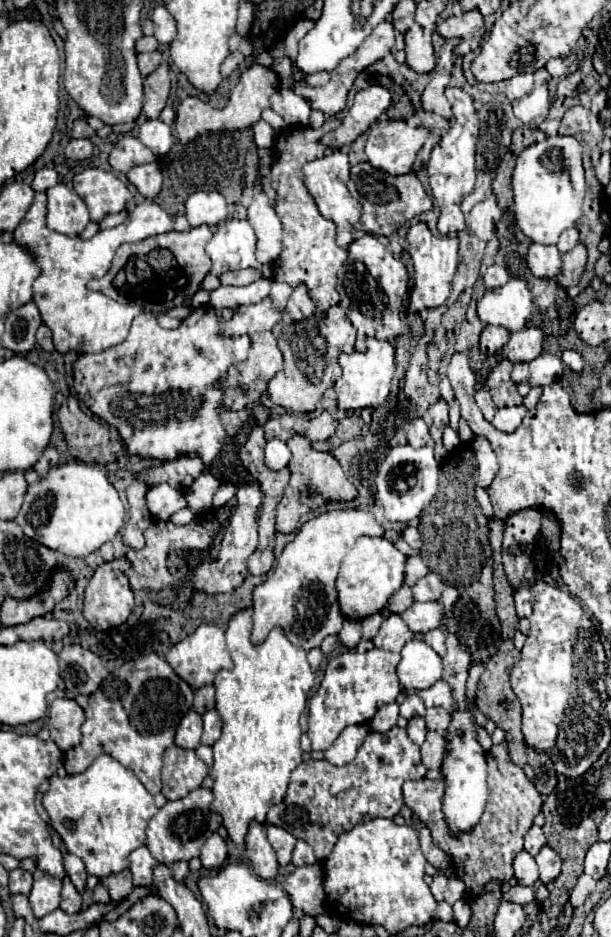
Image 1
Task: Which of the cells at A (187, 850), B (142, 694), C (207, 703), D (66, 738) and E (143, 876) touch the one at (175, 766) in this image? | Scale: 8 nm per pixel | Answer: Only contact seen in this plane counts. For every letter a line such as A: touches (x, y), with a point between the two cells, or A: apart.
A: touches (184, 796)
B: touches (161, 767)
C: apart
D: apart
E: apart

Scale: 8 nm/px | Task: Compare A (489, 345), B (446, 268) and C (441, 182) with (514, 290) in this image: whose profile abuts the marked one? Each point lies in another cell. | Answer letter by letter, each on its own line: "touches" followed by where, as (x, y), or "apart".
A: touches (499, 325)
B: apart
C: apart

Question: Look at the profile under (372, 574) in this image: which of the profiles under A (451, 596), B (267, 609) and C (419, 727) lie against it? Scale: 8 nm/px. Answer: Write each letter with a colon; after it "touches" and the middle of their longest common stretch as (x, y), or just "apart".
A: apart
B: touches (339, 568)
C: apart

